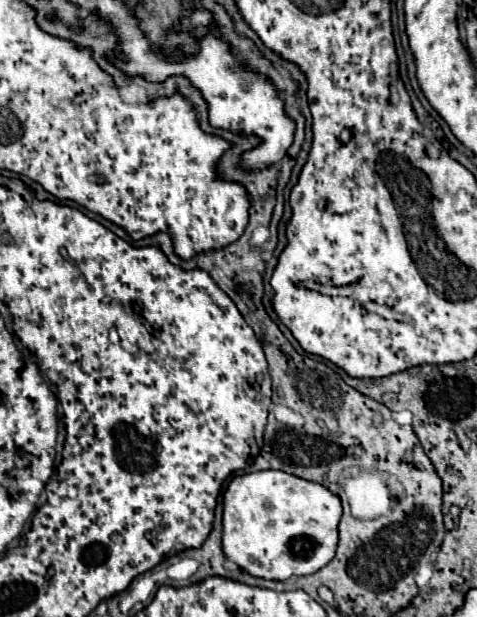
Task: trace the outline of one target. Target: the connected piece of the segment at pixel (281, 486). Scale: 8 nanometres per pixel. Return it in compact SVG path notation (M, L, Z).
M257 471L235 477L225 491L223 553L253 577L285 581L291 575L311 575L325 567L337 549L337 525L341 501L319 483L311 483L285 471Z

